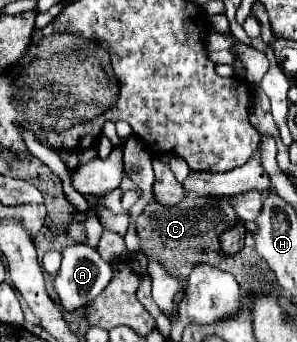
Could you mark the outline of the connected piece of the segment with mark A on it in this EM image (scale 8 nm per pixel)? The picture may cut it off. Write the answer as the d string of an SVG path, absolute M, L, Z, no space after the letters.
M68 245L62 251L62 265L52 279L54 279L56 297L60 299L64 309L74 311L78 307L84 307L88 301L92 301L92 297L98 297L104 285L108 285L110 277L112 277L110 263L106 263L96 249L88 245Z

